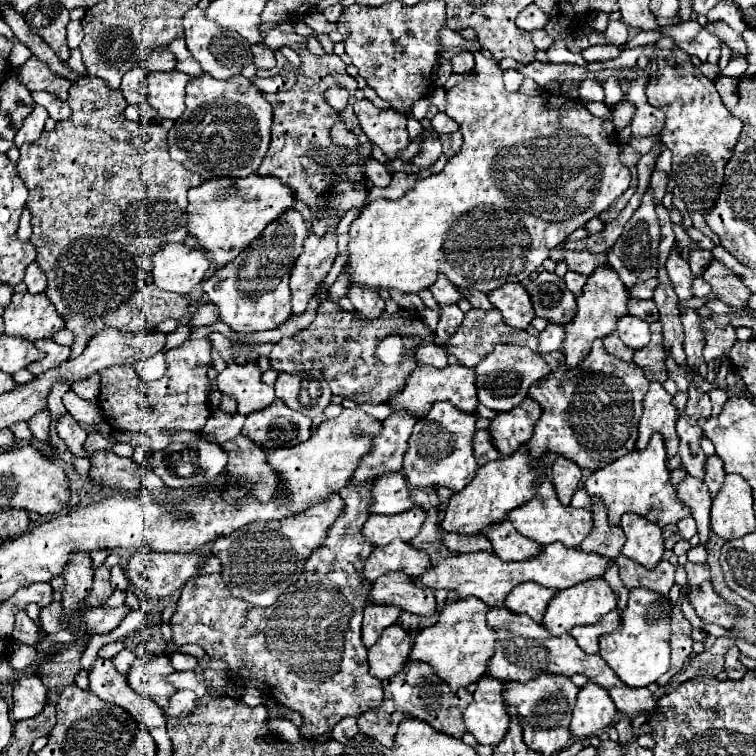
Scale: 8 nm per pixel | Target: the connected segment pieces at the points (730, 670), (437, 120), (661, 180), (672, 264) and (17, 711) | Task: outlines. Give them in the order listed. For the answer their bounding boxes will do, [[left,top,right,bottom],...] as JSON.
[[724,646,748,680],[430,112,458,134],[650,170,670,204],[666,248,692,300],[12,674,48,720]]

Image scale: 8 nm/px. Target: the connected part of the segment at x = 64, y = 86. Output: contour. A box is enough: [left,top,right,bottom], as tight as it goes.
[16,56,72,100]

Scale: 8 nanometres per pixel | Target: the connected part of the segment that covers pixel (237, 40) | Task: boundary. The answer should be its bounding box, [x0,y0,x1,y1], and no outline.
[184,6,254,80]

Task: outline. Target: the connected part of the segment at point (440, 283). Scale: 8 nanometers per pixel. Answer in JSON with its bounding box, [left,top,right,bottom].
[430,276,462,304]

